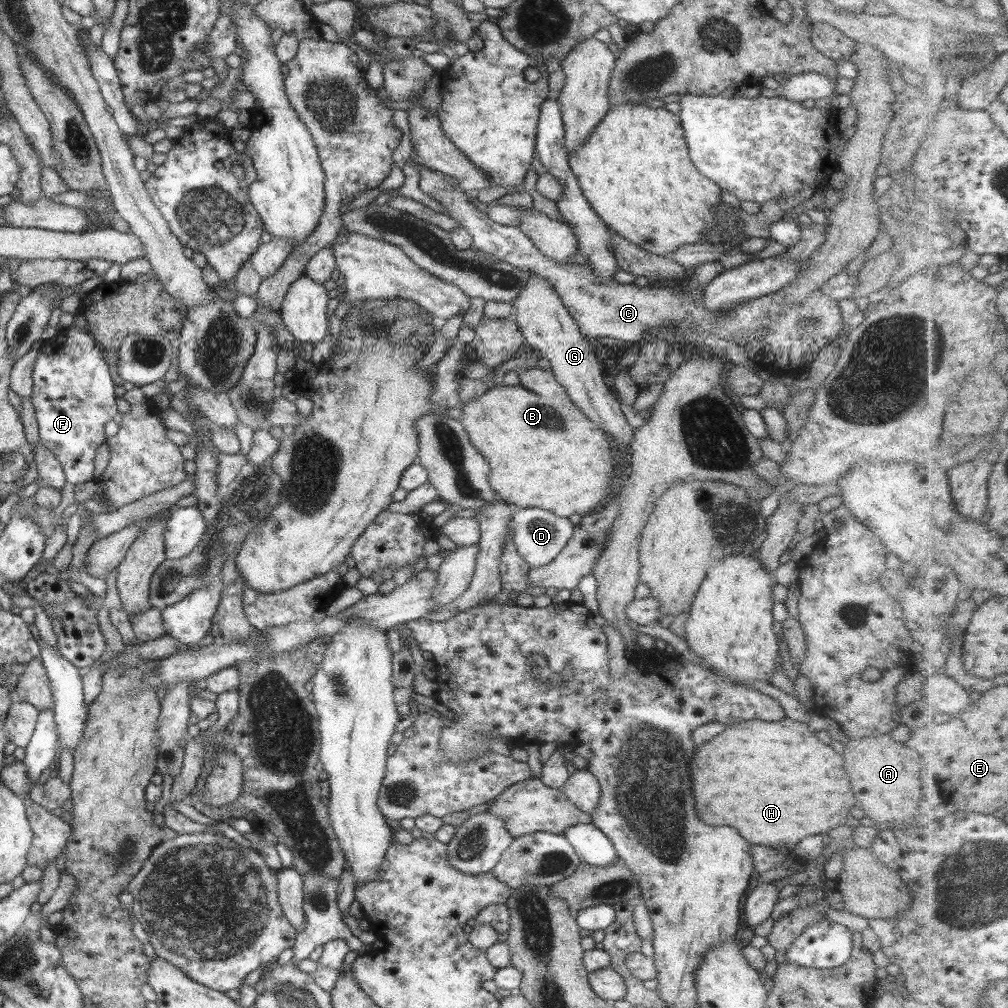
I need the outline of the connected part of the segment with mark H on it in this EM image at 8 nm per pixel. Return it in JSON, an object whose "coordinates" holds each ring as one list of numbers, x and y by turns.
{"coordinates":[[787,717,778,722,756,719,727,726,722,734,698,746,690,774,700,820,710,826,734,826,750,844,772,848,794,846,806,836,822,834,844,824,844,816,848,816,856,798,852,798,848,774,840,768,844,760,816,735,806,723]]}

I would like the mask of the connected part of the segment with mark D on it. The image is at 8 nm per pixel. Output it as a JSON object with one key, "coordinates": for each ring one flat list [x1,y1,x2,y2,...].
{"coordinates":[[521,507,512,515,512,540,519,555,530,564,530,569,543,568,562,552,572,538,574,527,568,518,552,514,548,510,542,510,540,507]]}

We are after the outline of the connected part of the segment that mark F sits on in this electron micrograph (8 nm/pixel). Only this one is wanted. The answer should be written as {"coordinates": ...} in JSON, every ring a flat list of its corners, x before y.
{"coordinates":[[76,322,66,330,60,332,57,338,42,344,40,355,32,368,34,413,39,424,40,441,56,455,64,469,65,479,74,485,87,483,95,479,94,460,96,449,106,442,104,424,113,420,118,414,116,406,115,382,112,378,110,366,104,360,102,348,90,336,88,330]]}

